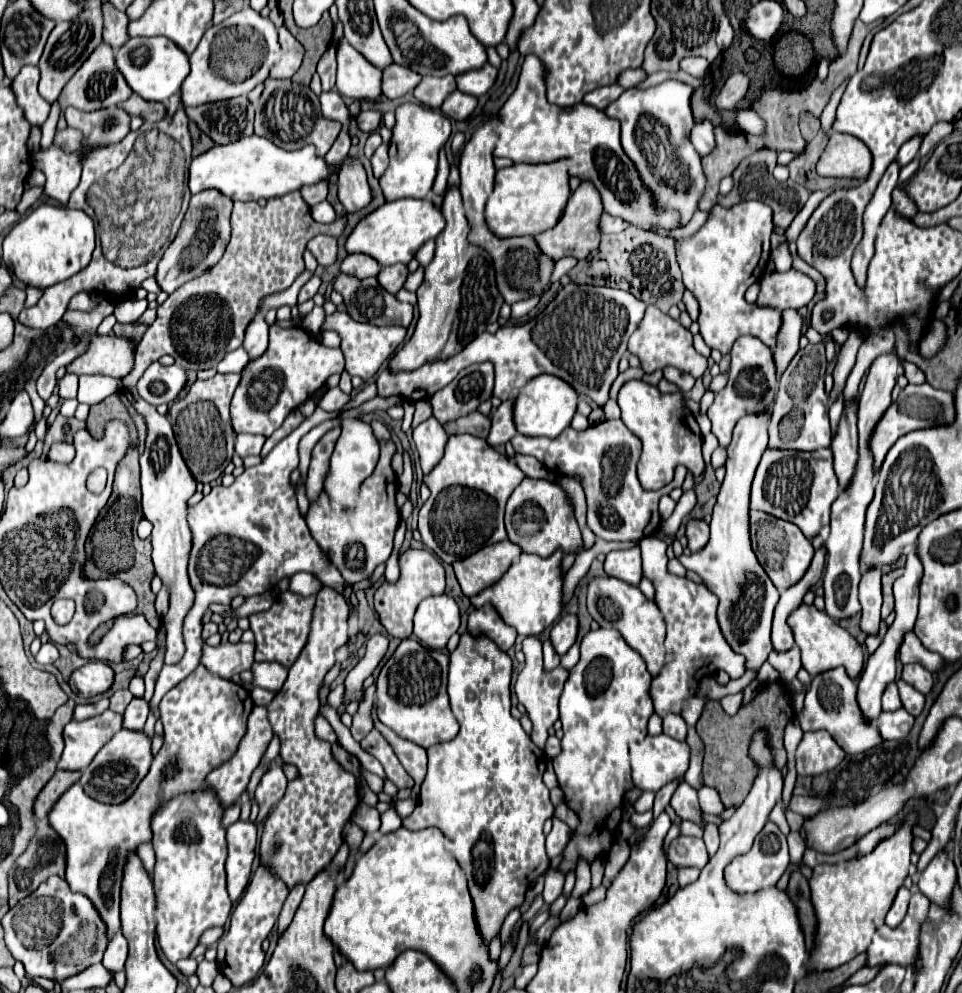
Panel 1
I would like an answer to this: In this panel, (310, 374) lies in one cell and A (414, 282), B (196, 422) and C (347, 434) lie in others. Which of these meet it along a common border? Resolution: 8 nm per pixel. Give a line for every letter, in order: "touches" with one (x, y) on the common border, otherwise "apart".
A: apart
B: touches (232, 396)
C: apart

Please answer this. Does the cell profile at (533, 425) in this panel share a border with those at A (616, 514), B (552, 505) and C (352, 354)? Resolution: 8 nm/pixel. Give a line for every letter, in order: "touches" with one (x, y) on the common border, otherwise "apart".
A: touches (543, 435)
B: apart
C: apart

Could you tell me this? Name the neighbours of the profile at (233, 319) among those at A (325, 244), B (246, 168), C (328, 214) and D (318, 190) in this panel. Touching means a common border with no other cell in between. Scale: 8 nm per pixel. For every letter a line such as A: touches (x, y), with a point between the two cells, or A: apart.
A: touches (317, 235)
B: touches (284, 195)
C: touches (319, 221)
D: touches (304, 199)

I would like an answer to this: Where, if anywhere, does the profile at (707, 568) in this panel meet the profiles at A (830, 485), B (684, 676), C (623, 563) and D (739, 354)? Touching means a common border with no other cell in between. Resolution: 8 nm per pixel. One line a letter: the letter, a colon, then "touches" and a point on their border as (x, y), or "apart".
A: touches (753, 477)
B: touches (720, 628)
C: apart
D: touches (738, 420)

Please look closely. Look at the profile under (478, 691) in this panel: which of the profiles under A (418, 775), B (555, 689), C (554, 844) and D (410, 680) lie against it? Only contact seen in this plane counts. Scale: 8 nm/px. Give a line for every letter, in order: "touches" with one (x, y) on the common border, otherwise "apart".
A: touches (427, 767)
B: touches (534, 743)
C: touches (545, 848)
D: touches (450, 708)

